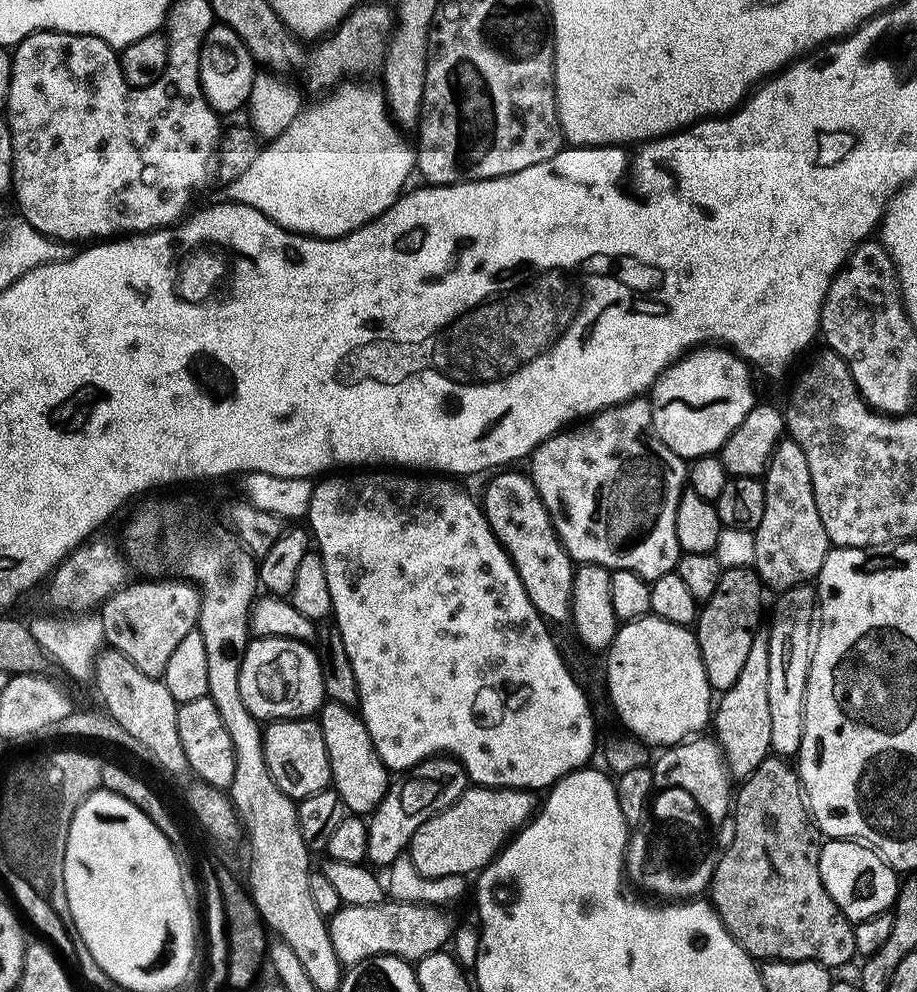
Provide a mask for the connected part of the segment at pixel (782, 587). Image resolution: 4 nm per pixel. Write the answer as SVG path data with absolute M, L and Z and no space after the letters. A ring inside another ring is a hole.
M790 438L780 441L763 481L766 490L766 514L762 518L762 526L758 526L755 532L754 571L765 589L772 591L773 588L776 594L783 594L791 588L811 585L819 577L822 566L826 566L826 558L833 547L826 534L826 526L822 526L822 514L818 514L818 498L814 498L814 478L810 478L810 462L806 462L806 453L802 451L802 446L798 446L798 442Z

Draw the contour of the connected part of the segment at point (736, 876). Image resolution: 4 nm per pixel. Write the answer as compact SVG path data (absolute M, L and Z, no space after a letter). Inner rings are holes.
M770 758L754 770L754 774L748 777L739 785L738 791L734 796L734 819L736 821L736 833L734 842L727 845L723 850L724 857L719 857L716 865L716 873L712 876L710 885L710 903L720 915L720 921L726 926L726 930L733 938L748 951L748 955L757 962L771 962L774 960L785 960L786 962L818 962L825 964L828 968L839 970L844 968L852 959L857 959L856 950L856 930L852 921L845 918L842 910L830 898L826 886L822 882L822 870L820 869L820 849L822 847L822 837L820 829L816 826L816 821L812 819L812 814L808 810L808 802L804 798L804 787L800 781L799 771L792 768L787 759Z

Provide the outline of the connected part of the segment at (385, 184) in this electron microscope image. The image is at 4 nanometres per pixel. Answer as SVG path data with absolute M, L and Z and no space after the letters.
M344 82L339 86L331 89L316 105L305 107L298 118L294 118L294 126L290 126L286 130L286 134L282 134L277 140L271 141L267 146L261 147L260 157L254 162L254 166L250 166L250 170L246 170L246 174L242 174L242 178L230 185L232 192L231 199L242 206L250 206L254 210L258 210L262 214L266 214L280 228L286 229L288 232L294 232L298 236L316 236L319 240L337 240L343 236L348 236L352 232L356 232L359 228L365 228L370 222L374 222L382 214L386 214L405 195L408 183L415 177L418 172L418 156L408 144L404 144L404 140L400 137L401 129L397 127L392 118L392 113L388 106L388 97L383 87L372 84L364 84L368 82Z

